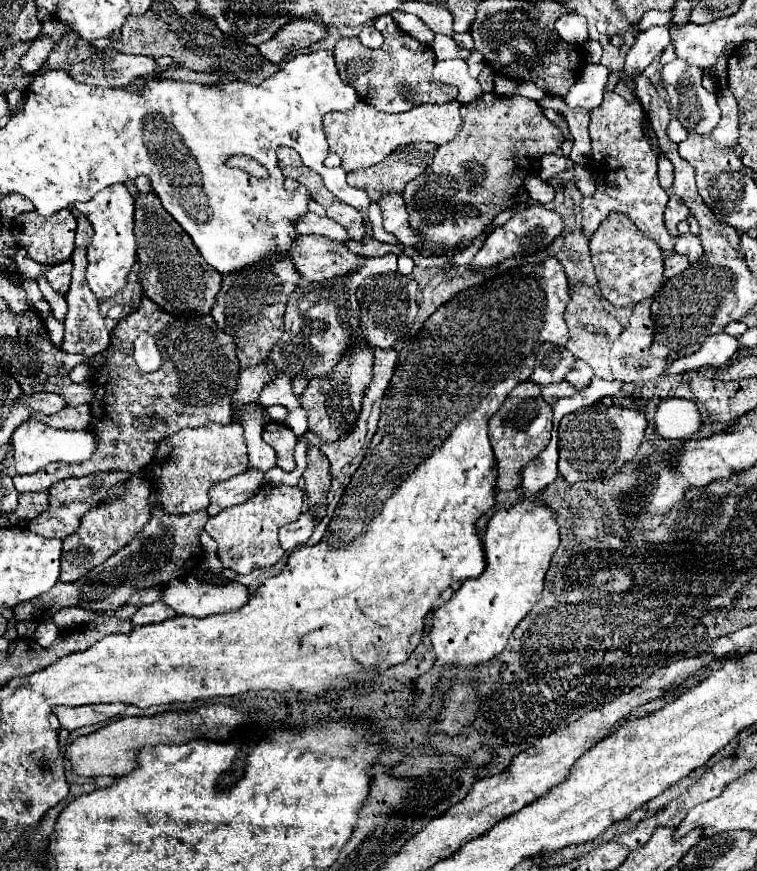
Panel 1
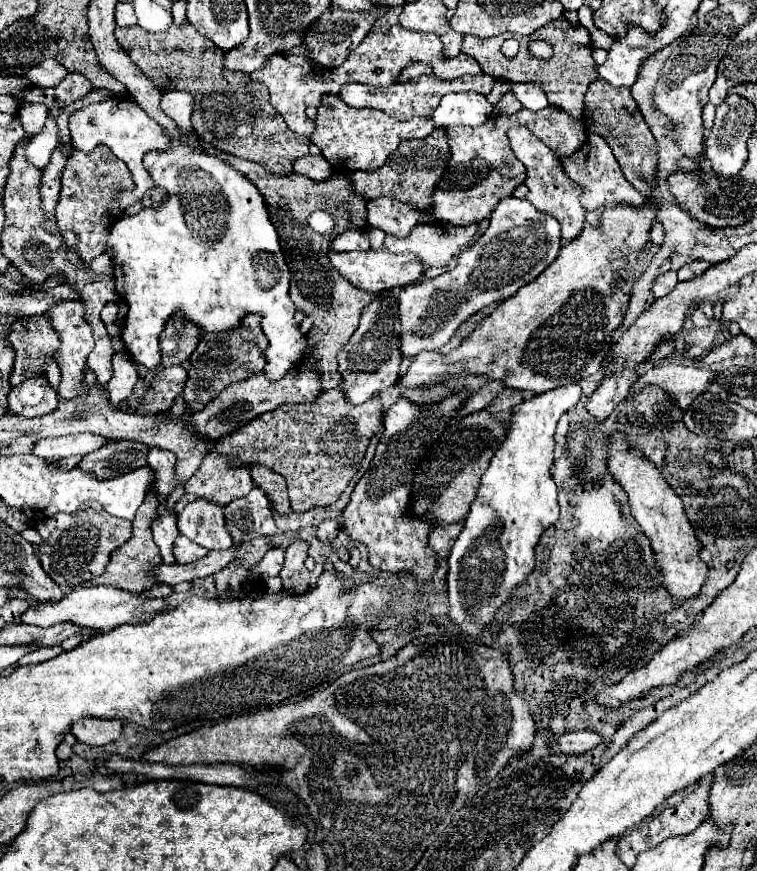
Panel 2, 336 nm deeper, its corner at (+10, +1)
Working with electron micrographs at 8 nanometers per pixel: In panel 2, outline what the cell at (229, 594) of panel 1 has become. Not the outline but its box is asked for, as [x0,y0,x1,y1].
[21,586,167,632]

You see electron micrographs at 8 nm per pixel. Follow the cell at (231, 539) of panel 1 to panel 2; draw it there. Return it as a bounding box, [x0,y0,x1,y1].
[173,536,209,564]

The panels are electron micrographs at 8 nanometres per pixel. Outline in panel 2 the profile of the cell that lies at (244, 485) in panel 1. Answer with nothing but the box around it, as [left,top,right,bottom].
[177,500,233,550]

